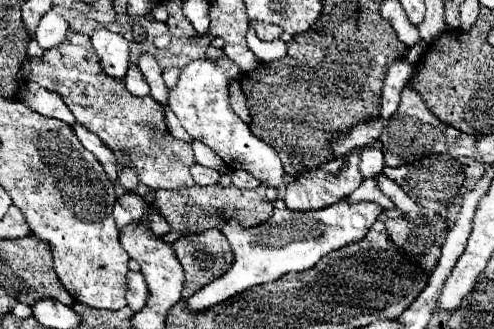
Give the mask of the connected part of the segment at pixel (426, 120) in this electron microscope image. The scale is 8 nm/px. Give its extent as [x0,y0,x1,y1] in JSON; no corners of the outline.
[379,85,477,167]

